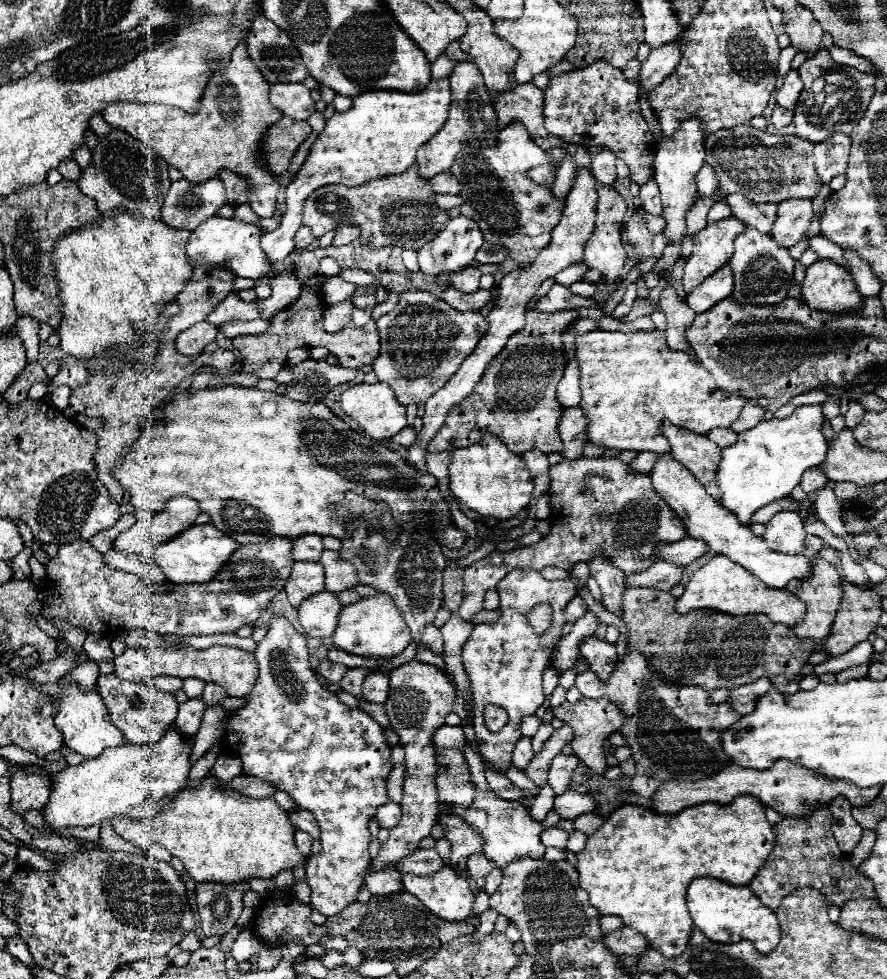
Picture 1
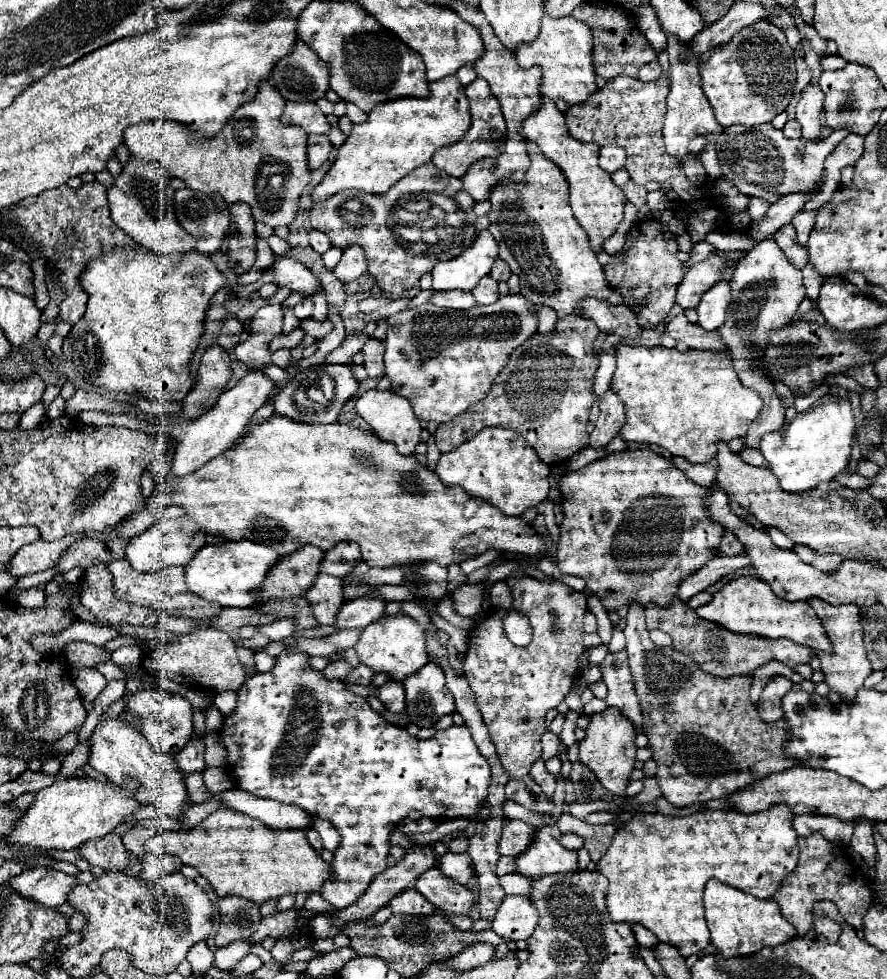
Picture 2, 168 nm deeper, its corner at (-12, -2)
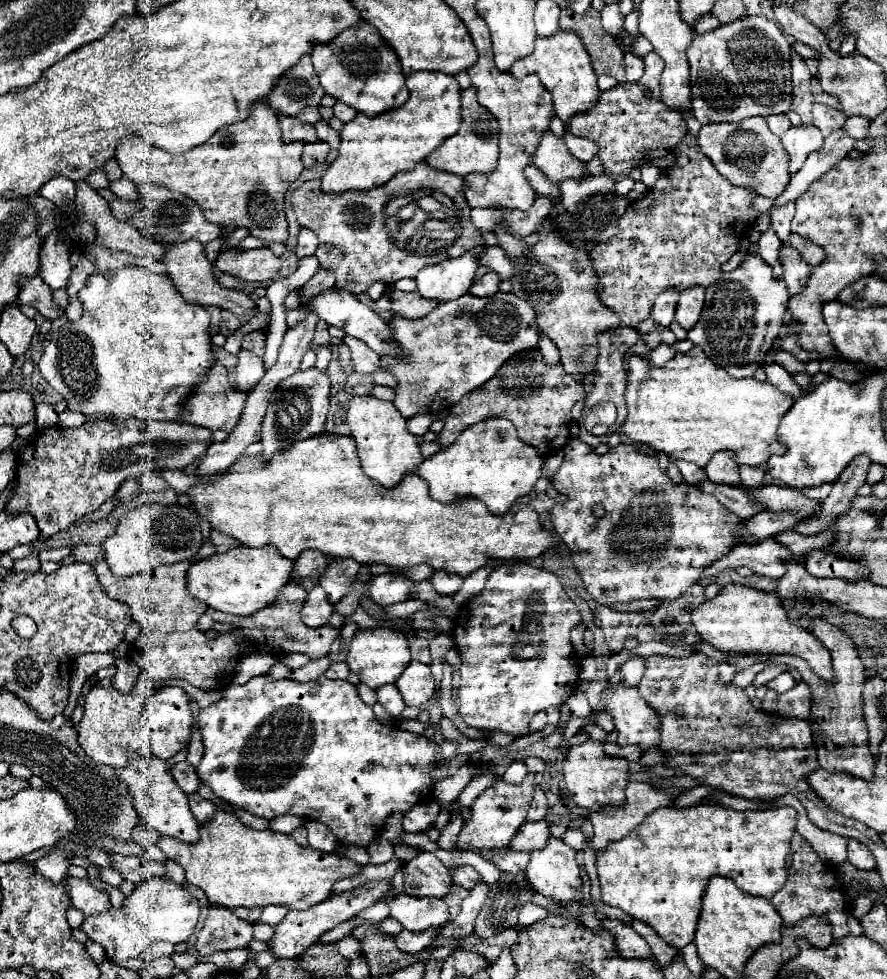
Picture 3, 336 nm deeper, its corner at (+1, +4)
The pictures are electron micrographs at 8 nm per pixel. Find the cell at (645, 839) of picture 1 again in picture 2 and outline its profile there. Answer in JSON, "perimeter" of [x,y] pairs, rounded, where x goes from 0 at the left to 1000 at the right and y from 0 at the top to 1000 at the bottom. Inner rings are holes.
{"perimeter":[[[885,821],[851,831],[835,831],[831,827],[788,827],[777,834],[747,834],[743,829],[718,829],[691,854],[689,864],[673,883],[673,889],[687,899],[684,932],[693,942],[725,944],[745,962],[761,966],[768,977],[793,972],[799,964],[799,948],[793,938],[793,907],[802,897],[822,901],[851,917],[869,917],[880,903],[880,897],[892,891],[901,876],[899,852],[892,842],[894,829]]]}

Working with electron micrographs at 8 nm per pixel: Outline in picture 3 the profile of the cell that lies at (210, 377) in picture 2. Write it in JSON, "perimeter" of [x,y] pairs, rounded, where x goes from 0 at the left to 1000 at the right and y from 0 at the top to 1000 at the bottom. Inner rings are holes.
{"perimeter":[[[244,372],[237,380],[234,380],[234,386],[232,390],[214,402],[214,407],[210,409],[207,413],[207,423],[205,423],[205,429],[212,431],[212,433],[223,433],[223,435],[232,435],[237,439],[255,439],[255,441],[262,441],[266,431],[271,431],[271,423],[275,419],[275,411],[277,411],[280,402],[277,400],[271,400],[266,396],[259,394],[257,390],[257,380],[253,374]]]}

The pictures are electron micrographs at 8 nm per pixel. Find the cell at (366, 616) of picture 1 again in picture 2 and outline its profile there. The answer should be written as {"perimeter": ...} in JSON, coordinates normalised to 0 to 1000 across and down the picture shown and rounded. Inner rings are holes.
{"perimeter":[[[457,625],[450,627],[434,627],[427,633],[423,633],[421,637],[416,637],[407,650],[405,656],[400,658],[400,666],[405,670],[405,674],[421,682],[423,686],[436,686],[441,688],[441,693],[445,695],[454,695],[461,688],[470,686],[481,674],[479,670],[479,652],[477,652],[477,641],[475,637],[463,631]]]}

